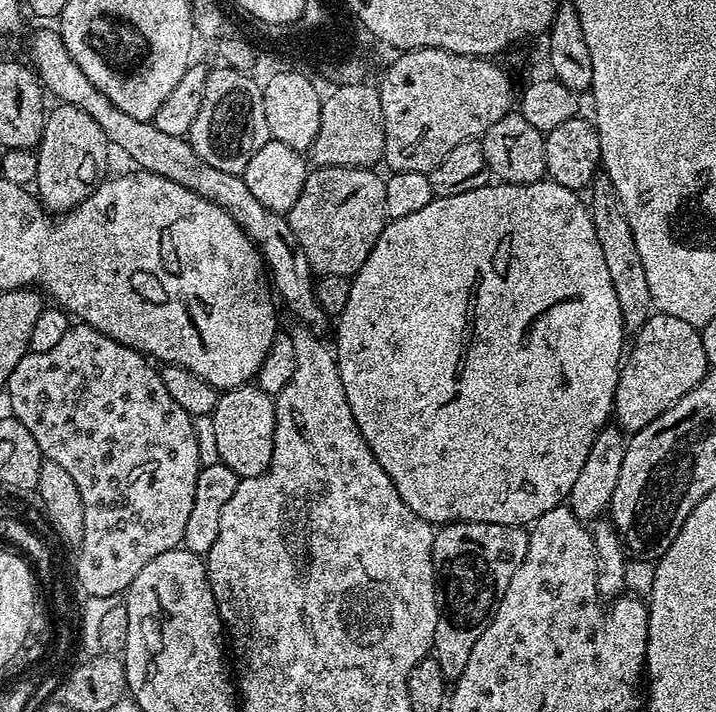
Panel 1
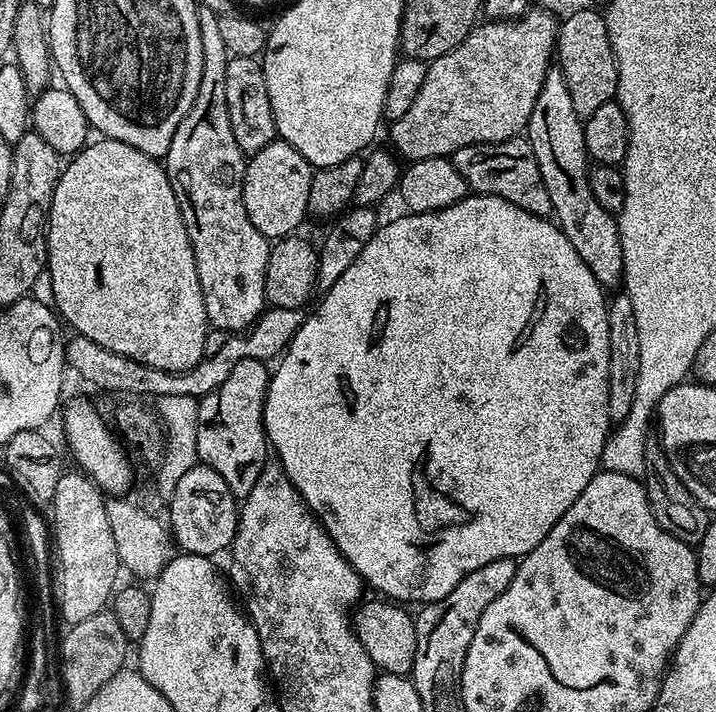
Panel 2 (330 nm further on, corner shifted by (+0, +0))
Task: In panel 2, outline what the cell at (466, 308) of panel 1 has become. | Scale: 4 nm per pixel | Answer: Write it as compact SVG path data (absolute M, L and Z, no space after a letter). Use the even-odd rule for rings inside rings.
M469 194L464 199L454 202L454 206L446 206L437 212L414 212L403 214L397 220L389 224L381 223L376 233L366 242L366 250L354 258L354 262L347 268L346 274L334 282L323 293L320 305L316 313L305 315L304 325L297 330L294 338L288 343L286 351L279 357L274 371L268 381L268 393L264 403L264 432L268 436L268 442L275 459L278 461L284 473L288 475L289 482L300 491L304 499L304 505L314 513L324 529L330 534L330 538L338 546L338 550L352 563L352 568L359 574L361 581L373 588L373 593L387 598L392 602L408 602L404 600L420 600L421 605L433 604L435 600L446 598L466 574L478 570L478 566L486 566L486 562L494 562L498 558L523 558L528 555L546 534L550 534L552 527L574 506L578 494L586 490L586 486L601 471L600 455L606 446L610 435L610 419L607 410L607 370L610 361L610 330L608 329L608 305L609 301L605 289L594 278L590 266L578 258L578 250L570 246L570 238L566 238L564 231L551 219L535 216L510 202L506 202L497 196L485 196L483 194Z

